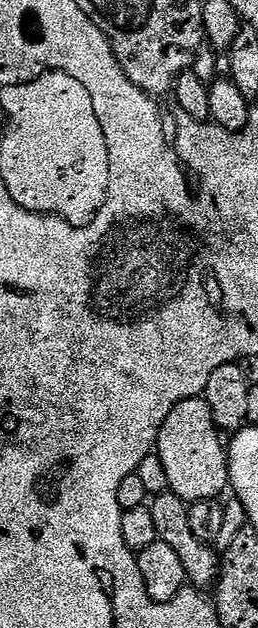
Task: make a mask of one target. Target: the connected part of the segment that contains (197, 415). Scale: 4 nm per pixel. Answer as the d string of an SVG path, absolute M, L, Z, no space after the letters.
M203 397L182 400L182 404L166 416L166 424L162 424L156 441L155 453L162 460L162 468L166 468L169 491L178 495L184 503L219 499L220 493L229 489L228 452L225 439L220 438L223 438L222 432L216 427L210 404Z

